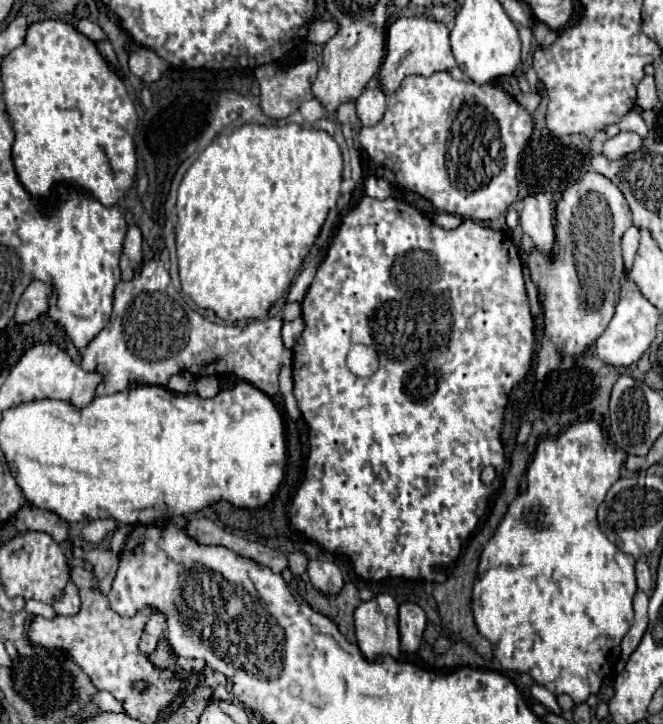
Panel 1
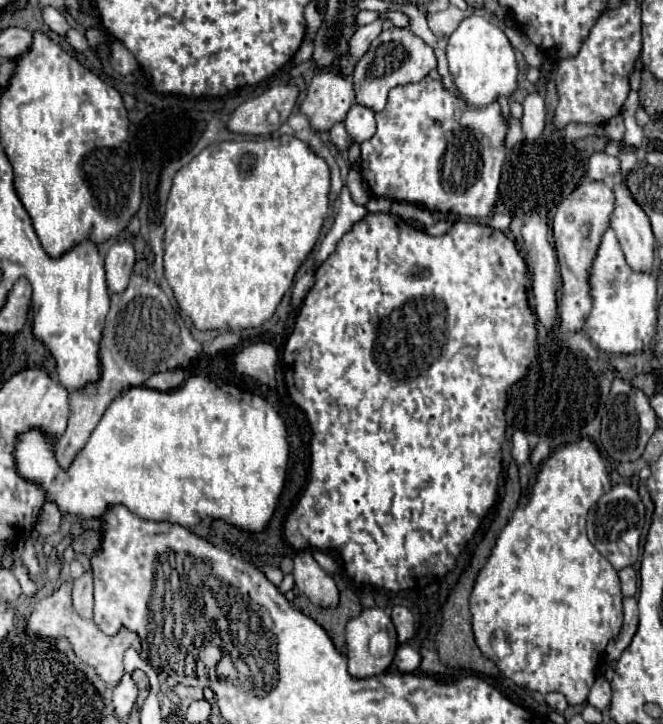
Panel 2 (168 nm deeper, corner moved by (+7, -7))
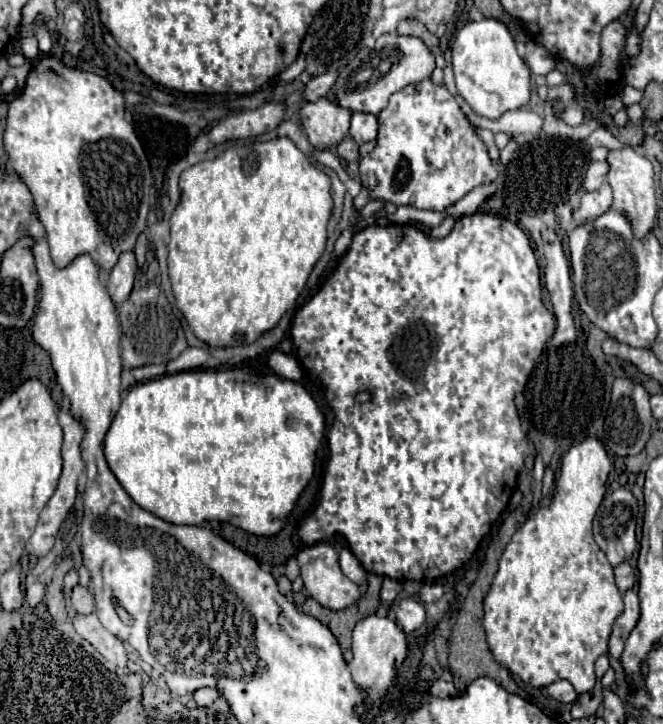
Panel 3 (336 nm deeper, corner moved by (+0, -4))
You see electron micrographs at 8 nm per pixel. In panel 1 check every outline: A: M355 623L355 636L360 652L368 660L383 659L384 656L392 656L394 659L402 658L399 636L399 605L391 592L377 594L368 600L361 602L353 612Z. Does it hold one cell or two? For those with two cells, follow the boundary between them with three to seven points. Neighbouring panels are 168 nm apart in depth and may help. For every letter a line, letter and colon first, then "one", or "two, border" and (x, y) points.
A: one

